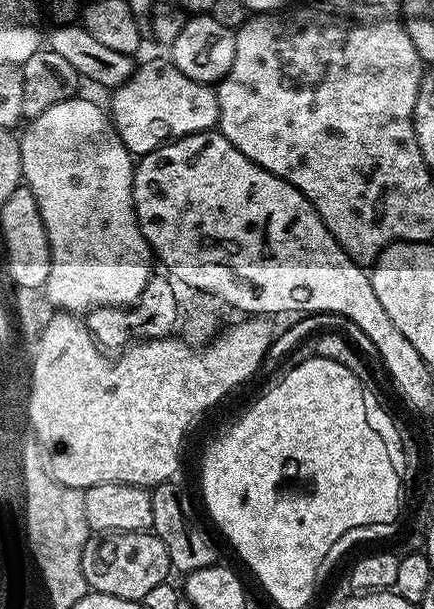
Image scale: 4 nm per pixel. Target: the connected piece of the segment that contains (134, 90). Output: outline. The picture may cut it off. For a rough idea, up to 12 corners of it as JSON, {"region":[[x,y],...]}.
{"region":[[163,60],[110,93],[135,158],[212,131],[218,91]]}

